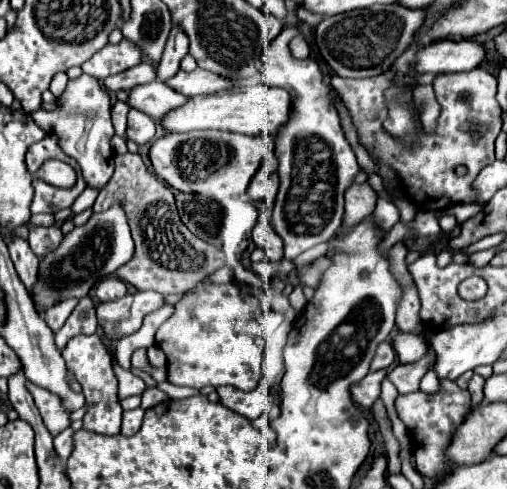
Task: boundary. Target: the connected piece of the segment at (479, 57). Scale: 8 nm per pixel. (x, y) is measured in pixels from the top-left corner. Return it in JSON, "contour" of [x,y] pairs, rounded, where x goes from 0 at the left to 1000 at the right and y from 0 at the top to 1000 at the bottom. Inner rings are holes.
{"contour":[[[862,82],[822,110],[822,151],[921,147],[961,127],[961,102],[937,82]]]}

